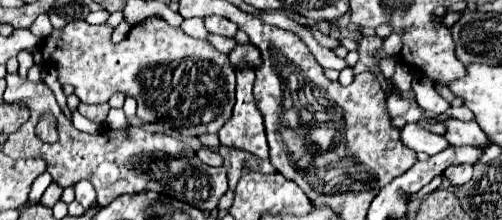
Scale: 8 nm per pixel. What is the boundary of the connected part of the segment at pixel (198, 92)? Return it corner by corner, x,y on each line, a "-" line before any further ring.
148,17
134,25
130,33
120,41
112,43
112,27
108,23
90,25
84,21
72,21
62,29
52,29
52,33
42,39
42,61
58,71
58,83
74,85
76,95
82,103
106,103
110,95
124,93
134,97
138,103
136,117
144,123
160,123
180,135
196,137
202,133
218,133
220,127
230,119
234,107
234,69
226,53
214,49
208,41
194,39
186,35
180,27
168,25
160,17

